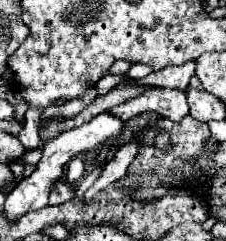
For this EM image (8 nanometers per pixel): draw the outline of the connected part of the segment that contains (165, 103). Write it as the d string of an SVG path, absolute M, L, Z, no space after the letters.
M159 87L159 89L145 91L135 99L129 99L127 103L123 103L123 107L113 107L113 115L123 119L131 119L137 113L145 113L145 111L155 111L161 117L179 121L181 117L185 117L185 113L189 113L187 93L185 89Z

